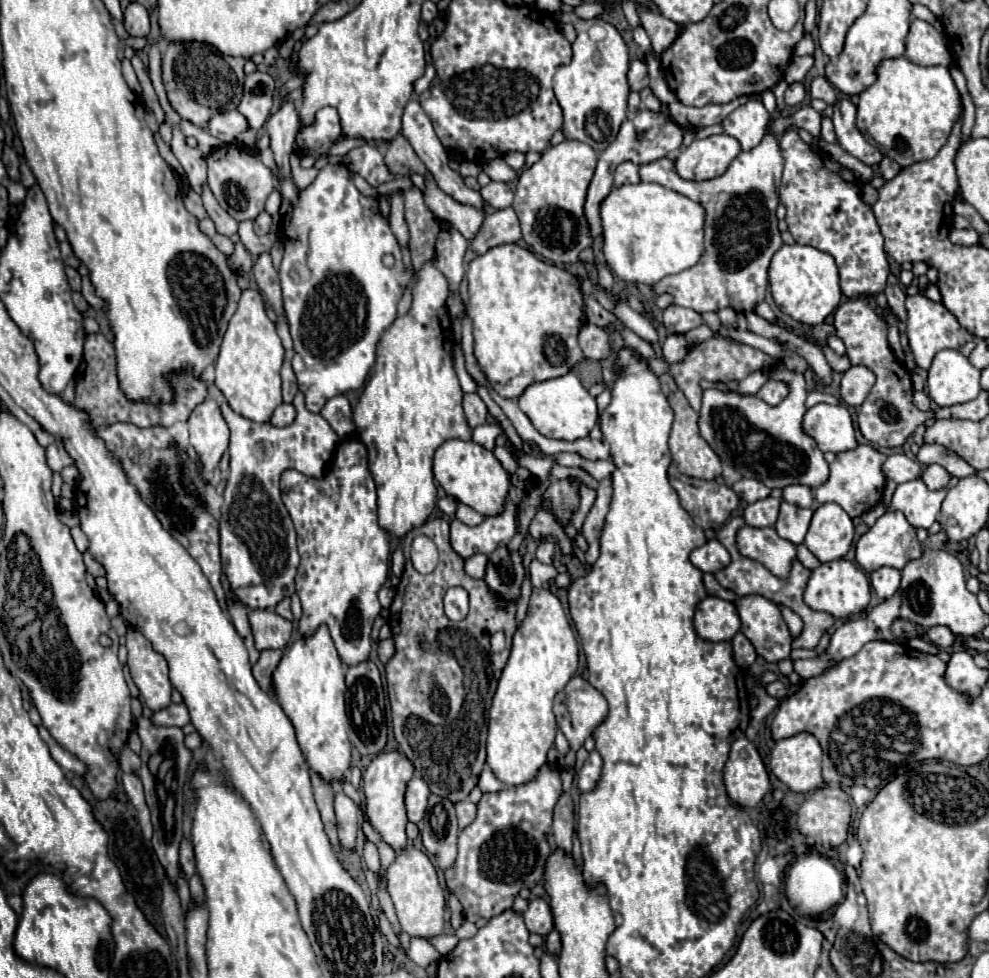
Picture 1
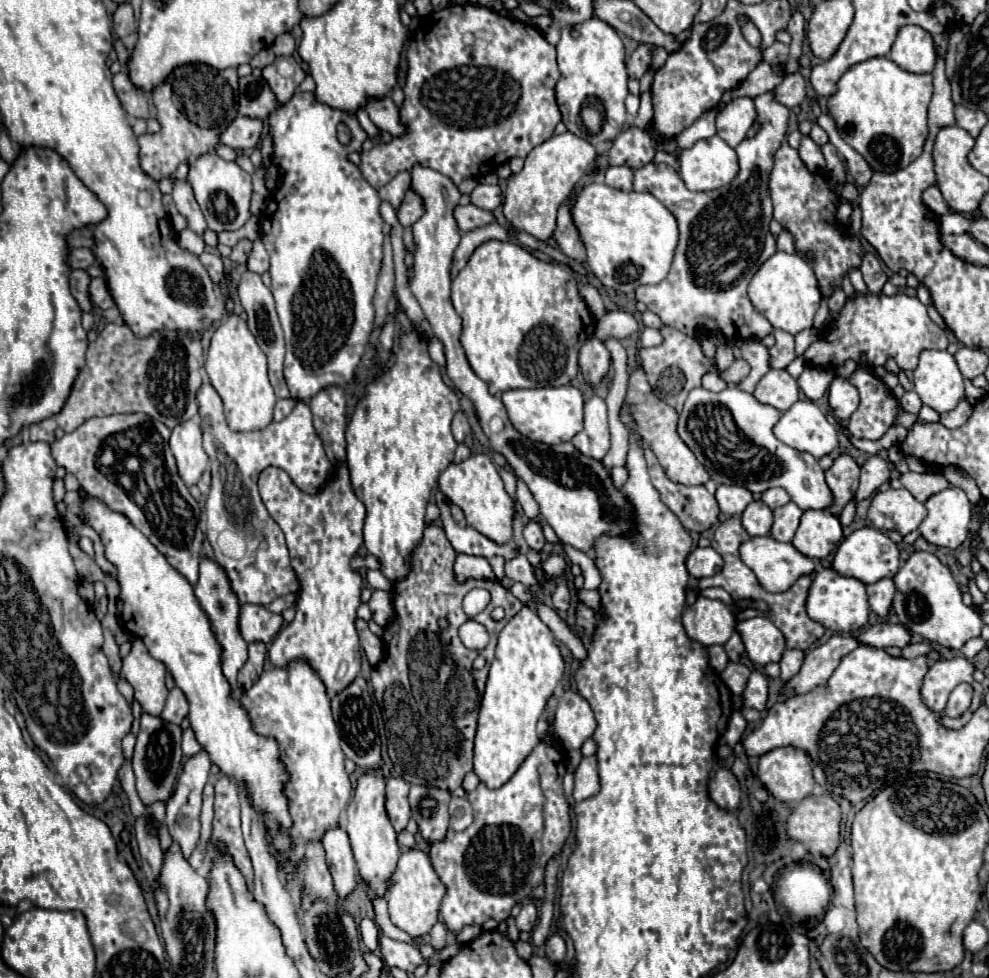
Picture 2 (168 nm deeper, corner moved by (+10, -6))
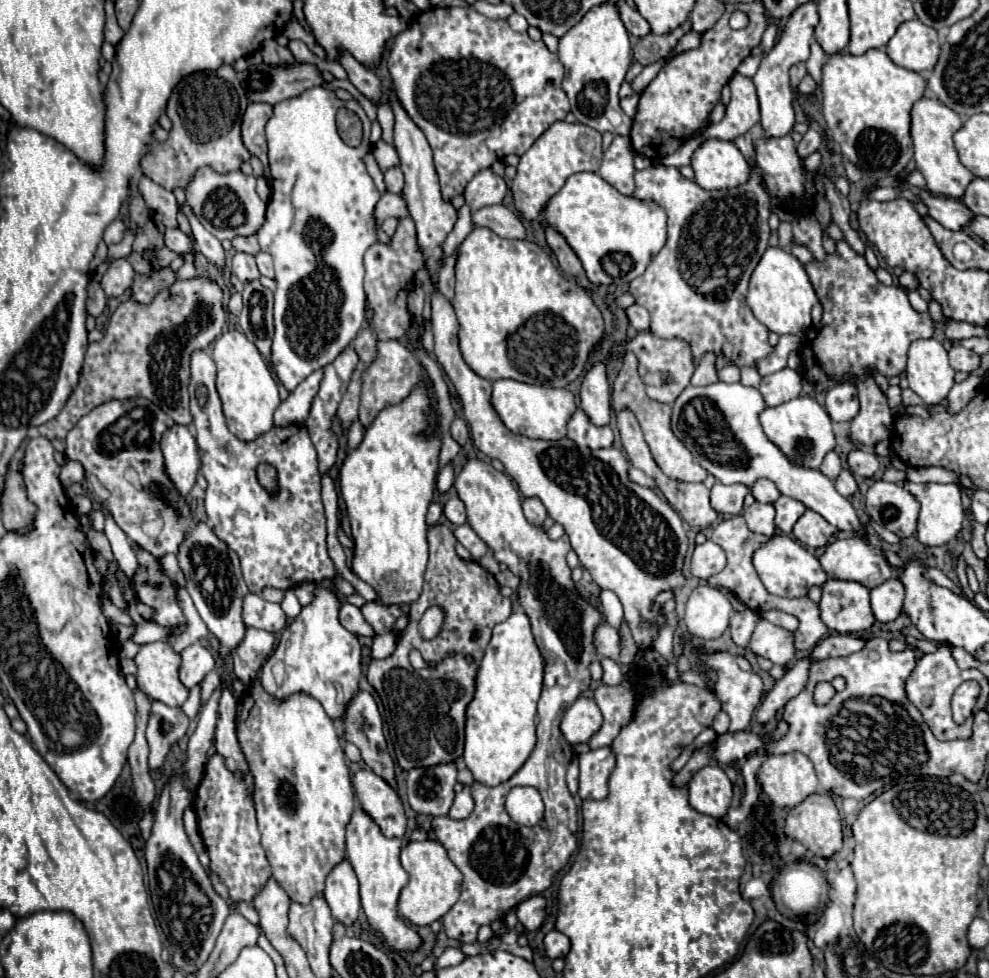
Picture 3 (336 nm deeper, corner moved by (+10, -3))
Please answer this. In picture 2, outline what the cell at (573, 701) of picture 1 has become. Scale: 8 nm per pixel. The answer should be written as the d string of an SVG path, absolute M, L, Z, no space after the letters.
M566 691L554 711L554 735L564 749L580 749L596 731L594 713L584 697Z

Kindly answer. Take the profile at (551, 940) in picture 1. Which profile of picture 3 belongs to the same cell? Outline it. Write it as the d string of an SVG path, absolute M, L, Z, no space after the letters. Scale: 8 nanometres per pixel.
M552 930L552 932L548 932L546 938L544 938L544 950L546 950L546 956L548 956L550 960L554 960L554 958L564 958L564 956L568 954L568 950L570 950L570 940L568 940L562 932Z

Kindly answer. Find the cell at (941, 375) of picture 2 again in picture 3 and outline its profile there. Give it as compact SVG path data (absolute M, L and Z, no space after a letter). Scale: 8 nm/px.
M928 338L910 344L906 378L924 404L940 404L954 386L954 374L956 372L948 362L948 352L938 340Z

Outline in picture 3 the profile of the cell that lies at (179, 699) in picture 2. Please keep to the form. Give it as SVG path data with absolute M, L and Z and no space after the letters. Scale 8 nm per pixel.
M188 646L182 654L182 662L180 662L180 682L192 690L196 684L202 682L202 678L214 668L216 660L214 656L204 648L204 646Z

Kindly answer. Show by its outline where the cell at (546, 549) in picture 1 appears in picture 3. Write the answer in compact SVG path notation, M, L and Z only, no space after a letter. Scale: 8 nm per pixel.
M524 498L522 500L522 508L524 508L524 516L532 526L542 526L546 520L546 508L538 498Z

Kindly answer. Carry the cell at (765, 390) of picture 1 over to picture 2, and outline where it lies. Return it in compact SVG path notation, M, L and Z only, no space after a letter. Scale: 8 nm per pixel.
M770 369L756 385L754 397L778 411L790 409L798 401L798 383L786 369Z

